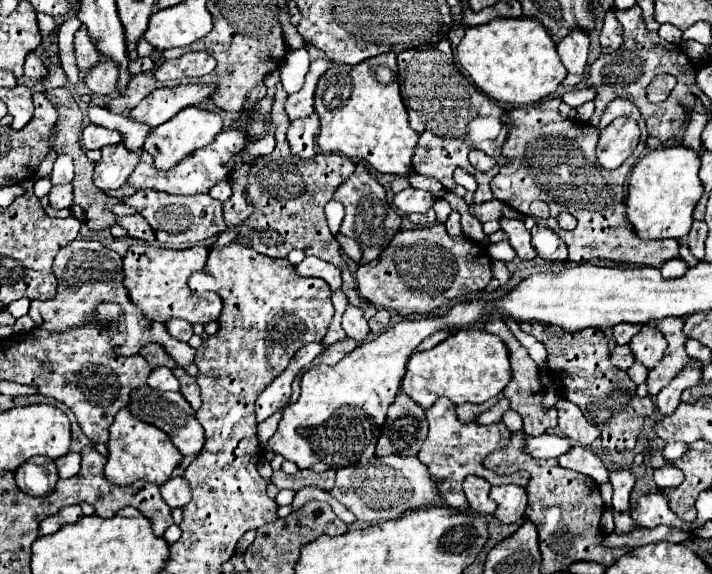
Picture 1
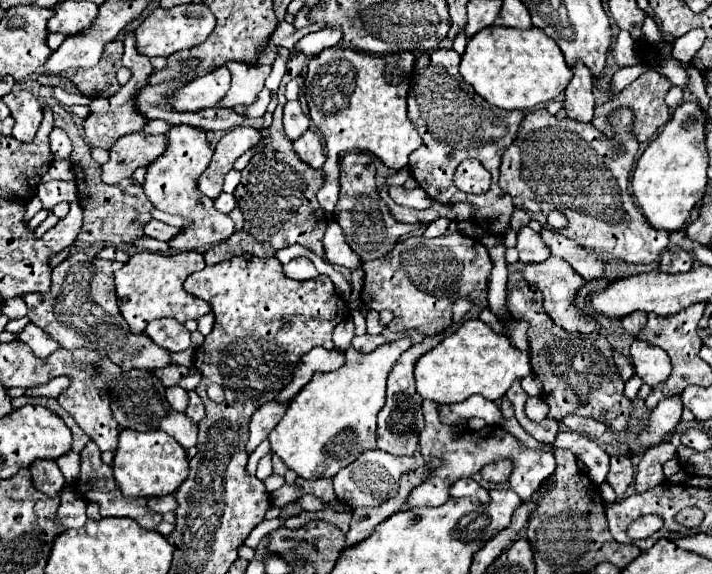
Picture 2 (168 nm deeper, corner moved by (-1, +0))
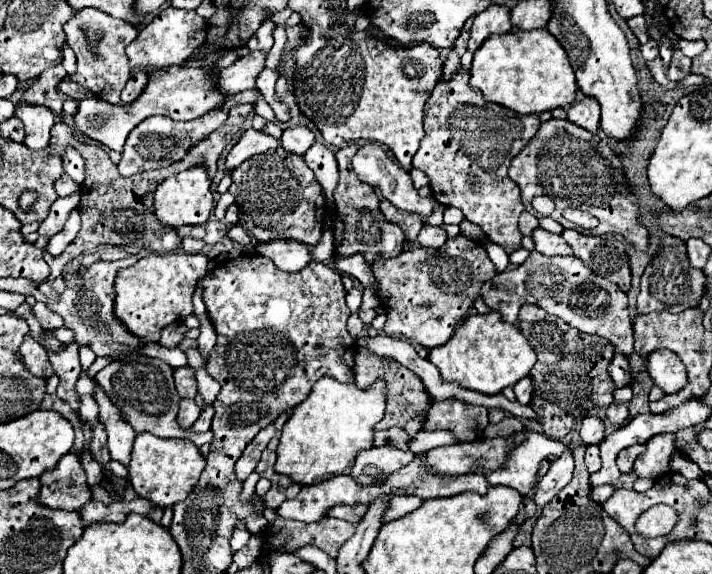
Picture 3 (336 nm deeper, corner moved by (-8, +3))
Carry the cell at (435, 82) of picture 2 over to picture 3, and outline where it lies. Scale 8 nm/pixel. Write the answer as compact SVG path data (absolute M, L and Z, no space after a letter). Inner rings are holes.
M458 70L452 80L436 84L424 106L426 136L412 166L430 178L432 196L438 204L462 210L464 218L478 224L492 242L512 254L522 246L518 216L524 212L524 204L518 184L508 176L508 166L534 138L540 120L536 114L520 116L504 106L484 102L480 90L472 88L468 80L470 74Z

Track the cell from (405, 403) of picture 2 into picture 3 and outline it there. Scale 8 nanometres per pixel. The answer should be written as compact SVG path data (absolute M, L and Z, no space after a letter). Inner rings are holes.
M390 428L390 430L382 430L382 432L374 434L374 446L392 444L400 450L408 450L408 440L410 440L410 436L400 428Z

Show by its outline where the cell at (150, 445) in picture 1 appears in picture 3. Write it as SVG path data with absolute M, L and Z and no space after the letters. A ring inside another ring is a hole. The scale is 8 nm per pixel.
M138 434L128 464L128 480L140 498L146 498L158 508L168 508L182 502L194 490L204 466L204 456L190 440L164 440L152 434Z

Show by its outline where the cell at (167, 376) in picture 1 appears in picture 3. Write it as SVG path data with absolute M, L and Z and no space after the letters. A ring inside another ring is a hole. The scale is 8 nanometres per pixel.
M180 400L180 412L178 412L178 424L182 428L192 428L192 424L198 420L200 408L194 404L194 400Z

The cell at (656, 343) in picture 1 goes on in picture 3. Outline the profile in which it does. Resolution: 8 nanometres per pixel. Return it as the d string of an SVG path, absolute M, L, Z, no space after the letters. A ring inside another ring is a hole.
M656 350L648 356L648 374L666 394L674 394L688 384L684 364L670 350Z

